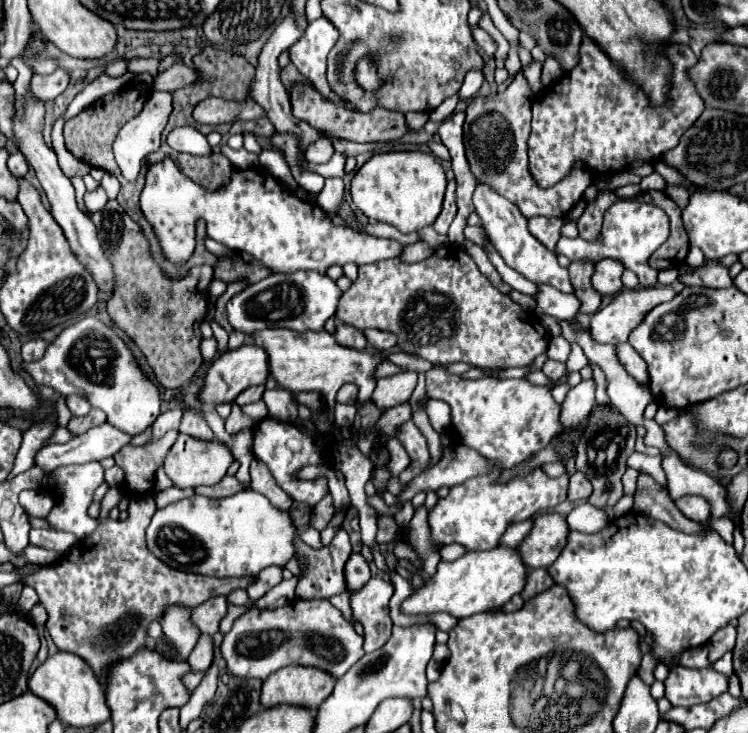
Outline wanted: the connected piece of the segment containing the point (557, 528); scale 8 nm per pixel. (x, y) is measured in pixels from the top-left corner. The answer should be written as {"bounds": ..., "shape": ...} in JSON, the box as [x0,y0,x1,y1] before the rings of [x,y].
{"bounds":[518,511,570,569],"shape":[[[552,511],[540,513],[536,517],[534,529],[518,549],[524,563],[532,569],[550,567],[564,549],[568,531],[570,529],[564,513],[552,513]]]}

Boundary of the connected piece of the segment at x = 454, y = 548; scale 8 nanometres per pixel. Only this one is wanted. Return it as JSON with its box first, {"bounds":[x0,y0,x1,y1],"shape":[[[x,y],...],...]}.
{"bounds":[440,543,466,562],"shape":[[[456,543],[447,545],[440,550],[441,560],[449,562],[456,560],[464,555],[464,553],[466,553],[465,547],[462,547],[462,545],[458,545]]]}

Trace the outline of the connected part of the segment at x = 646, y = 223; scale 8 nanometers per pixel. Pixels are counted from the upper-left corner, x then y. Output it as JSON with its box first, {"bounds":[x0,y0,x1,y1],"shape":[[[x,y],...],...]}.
{"bounds":[558,199,670,287],"shape":[[[622,199],[622,201],[616,201],[604,213],[602,231],[594,241],[586,241],[578,237],[576,239],[562,237],[558,241],[558,253],[566,255],[570,261],[578,261],[578,257],[580,261],[590,261],[590,263],[598,263],[600,259],[616,259],[624,265],[624,269],[630,269],[638,275],[642,287],[652,287],[658,283],[656,281],[658,271],[654,271],[648,265],[648,259],[668,239],[668,233],[670,233],[668,215],[660,207],[632,201],[632,199]]]}

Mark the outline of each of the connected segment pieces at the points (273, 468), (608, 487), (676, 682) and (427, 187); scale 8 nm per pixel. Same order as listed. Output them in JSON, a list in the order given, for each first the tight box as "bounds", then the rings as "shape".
[{"bounds":[254,417,328,507],"shape":[[[266,417],[256,425],[254,431],[254,455],[264,461],[276,479],[278,487],[284,489],[294,501],[304,501],[310,507],[314,507],[326,493],[328,493],[328,481],[326,479],[314,479],[314,481],[304,481],[298,479],[296,473],[306,467],[306,465],[322,465],[324,463],[324,439],[312,439],[304,435],[294,423],[278,421],[272,417]]]},{"bounds":[576,407,636,509],"shape":[[[594,407],[592,417],[586,423],[584,435],[580,437],[580,443],[576,445],[578,459],[576,459],[576,469],[582,471],[594,485],[594,493],[590,495],[588,503],[606,509],[618,503],[618,499],[624,495],[622,491],[622,475],[626,471],[626,459],[634,451],[634,441],[636,441],[636,427],[614,407]]]},{"bounds":[664,667,728,707],"shape":[[[672,667],[664,681],[664,697],[676,707],[692,707],[708,703],[710,699],[728,691],[728,675],[720,675],[712,667],[708,669],[688,669]]]},{"bounds":[350,151,446,233],"shape":[[[392,151],[370,157],[352,177],[350,195],[358,213],[394,225],[402,233],[420,231],[436,221],[442,211],[446,175],[432,153]]]}]

